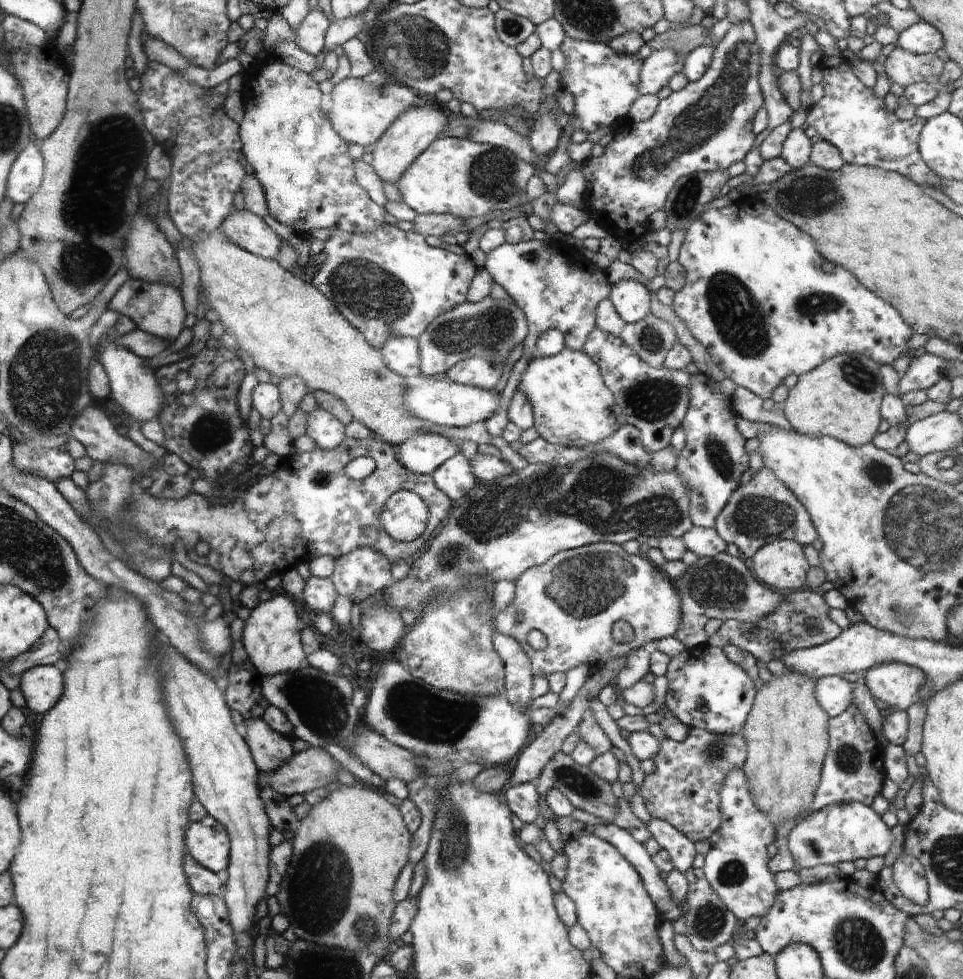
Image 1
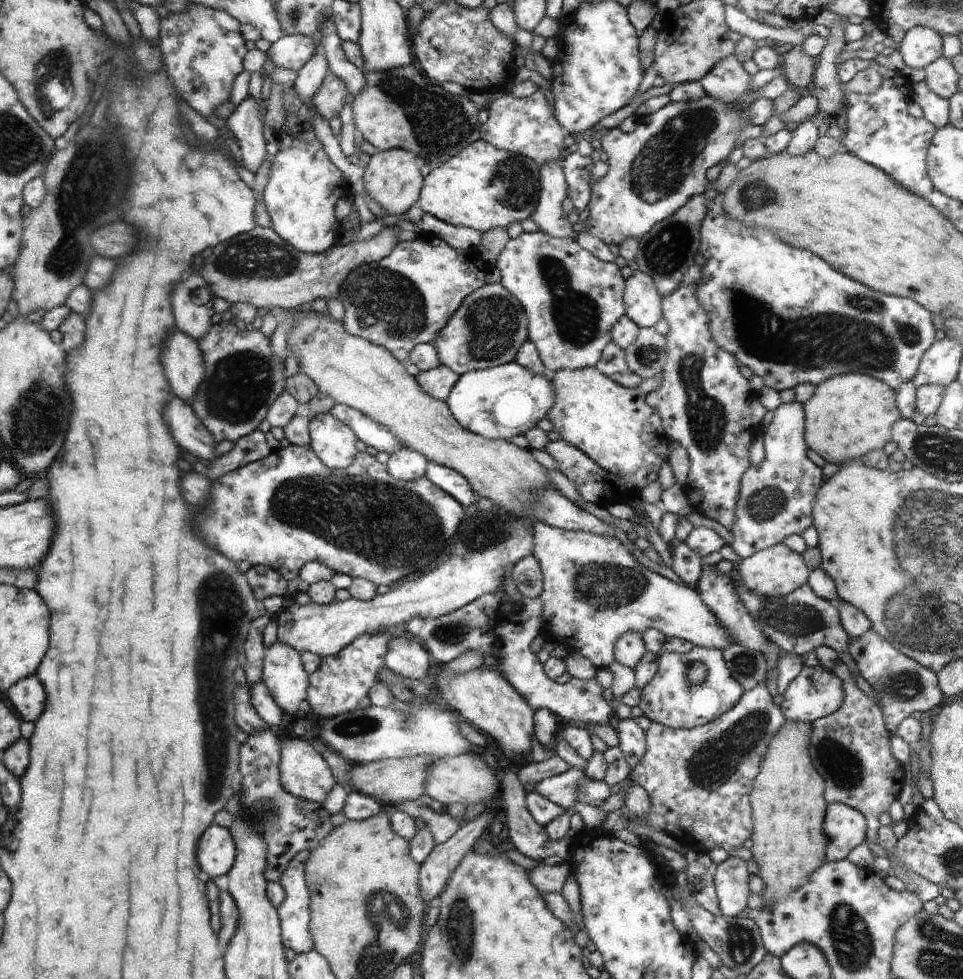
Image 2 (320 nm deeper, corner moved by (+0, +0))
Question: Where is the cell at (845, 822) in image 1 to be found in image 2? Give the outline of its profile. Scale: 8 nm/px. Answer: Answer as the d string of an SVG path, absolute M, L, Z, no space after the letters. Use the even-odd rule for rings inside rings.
M827 803L823 831L827 836L827 847L825 850L826 861L839 861L846 859L848 853L859 844L865 843L867 835L867 820L861 812L849 807L844 803Z

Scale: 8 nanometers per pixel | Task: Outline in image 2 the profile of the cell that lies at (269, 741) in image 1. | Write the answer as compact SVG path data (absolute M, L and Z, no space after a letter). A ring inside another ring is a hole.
M282 737L280 773L281 783L288 792L321 805L328 792L338 781L329 767L328 760L321 755L321 752L318 752L317 748L314 748L314 745L310 745L306 740L296 737Z

